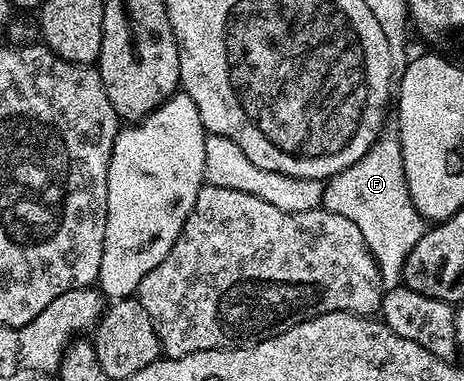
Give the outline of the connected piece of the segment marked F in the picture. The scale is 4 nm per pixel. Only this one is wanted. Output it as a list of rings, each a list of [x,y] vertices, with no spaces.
[[[385,128],[362,160],[324,182],[322,206],[338,216],[344,216],[358,228],[358,232],[362,232],[362,240],[366,240],[366,248],[376,261],[384,289],[393,290],[401,285],[400,273],[406,264],[406,256],[410,256],[410,248],[422,240],[426,219],[412,203],[402,164],[400,135],[395,129]]]

